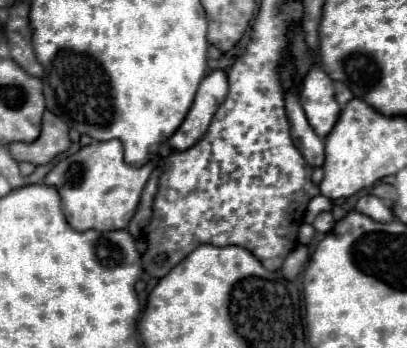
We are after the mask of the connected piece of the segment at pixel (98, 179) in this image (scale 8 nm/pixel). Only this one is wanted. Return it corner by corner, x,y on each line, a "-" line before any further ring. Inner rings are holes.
118,139
110,141
96,141
74,155
62,157
52,171
46,175
44,183
54,185
62,197
62,211
66,221
76,231
114,231
126,229
136,207
140,203
142,189
154,169
154,161
136,167
128,165
122,157
122,143

